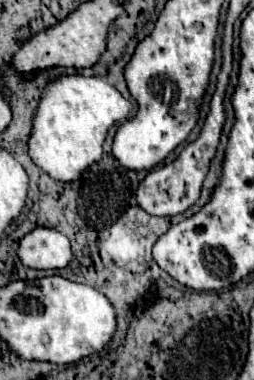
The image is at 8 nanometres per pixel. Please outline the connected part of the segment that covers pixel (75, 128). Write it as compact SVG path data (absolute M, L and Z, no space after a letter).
M60 75L42 89L40 103L32 117L32 133L28 135L28 155L50 177L74 181L86 167L100 161L108 129L116 121L128 117L130 107L130 101L102 77Z

